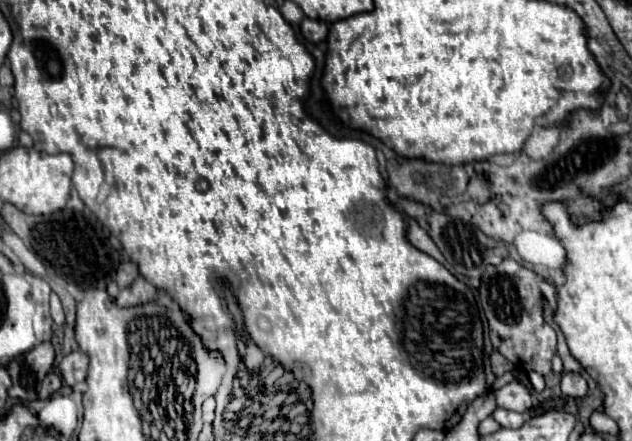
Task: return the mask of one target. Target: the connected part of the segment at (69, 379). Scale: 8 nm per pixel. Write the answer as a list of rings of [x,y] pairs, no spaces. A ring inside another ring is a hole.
[[[71,351],[69,355],[65,355],[65,359],[61,361],[61,373],[63,379],[69,387],[73,387],[75,383],[81,383],[87,379],[87,369],[89,369],[89,357],[83,351]]]

